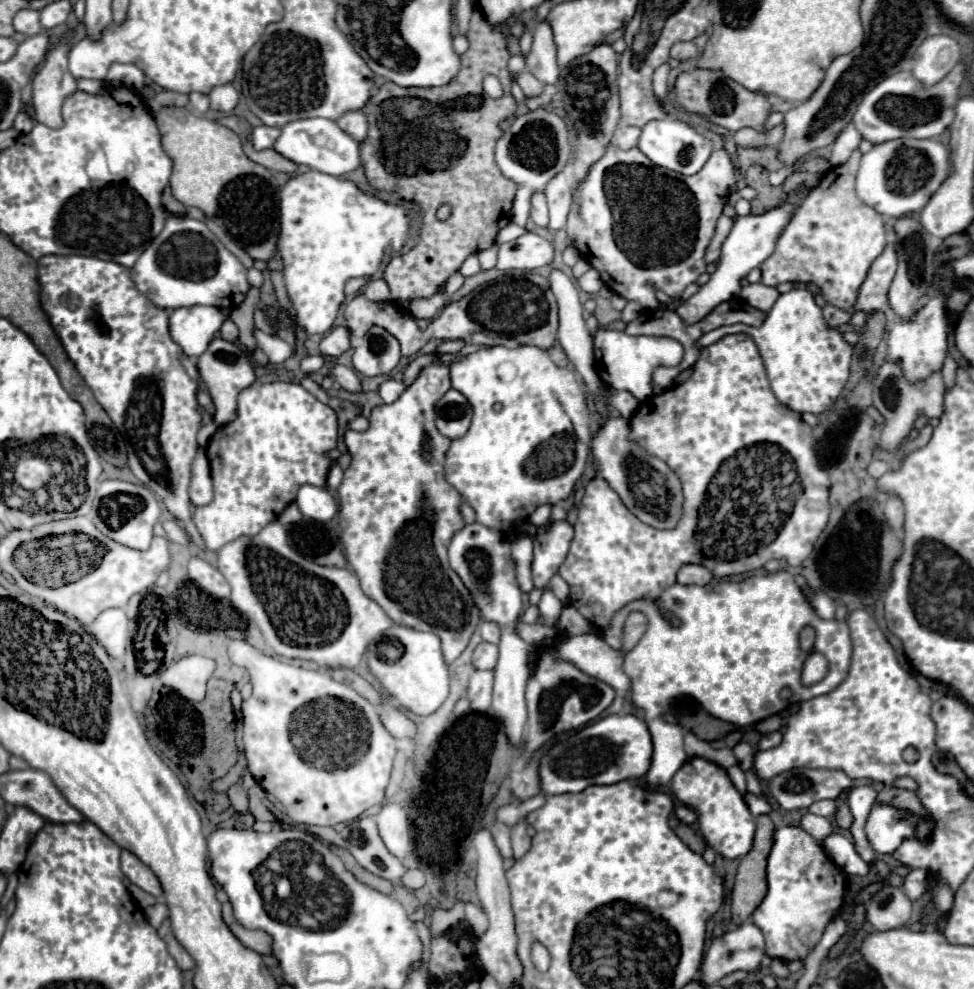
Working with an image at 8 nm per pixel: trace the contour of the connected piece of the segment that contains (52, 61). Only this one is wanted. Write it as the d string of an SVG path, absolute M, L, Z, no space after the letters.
M70 36L56 44L42 66L42 70L32 80L32 106L36 120L48 128L62 128L62 104L72 96L78 86L72 74L68 72L68 44Z

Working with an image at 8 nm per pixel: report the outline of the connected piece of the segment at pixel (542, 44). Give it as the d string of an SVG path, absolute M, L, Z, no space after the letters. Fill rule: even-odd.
M540 22L534 32L532 50L526 56L528 70L544 84L556 84L560 68L556 62L556 44L552 40L552 30L546 22Z

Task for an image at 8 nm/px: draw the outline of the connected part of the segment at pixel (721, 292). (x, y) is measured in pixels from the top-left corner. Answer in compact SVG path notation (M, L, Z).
M790 196L784 204L766 210L764 214L748 214L748 216L738 216L734 222L732 232L728 234L726 242L722 244L722 256L718 260L718 268L716 272L710 276L710 280L684 304L678 306L678 314L684 318L684 322L698 322L700 318L704 318L704 314L708 314L708 310L712 310L712 306L718 306L720 302L726 302L728 298L734 298L740 294L740 280L754 268L758 268L772 252L776 246L776 240L780 238L782 230L786 228L786 224L792 220L796 210L794 204L794 196Z

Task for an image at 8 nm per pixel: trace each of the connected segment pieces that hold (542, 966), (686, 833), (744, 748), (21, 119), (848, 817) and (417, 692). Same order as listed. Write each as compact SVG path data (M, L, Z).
M534 944L534 966L542 972L550 966L550 954L542 944Z
M678 824L678 828L676 828L676 834L680 836L680 840L684 842L684 844L688 844L694 852L698 852L698 854L702 854L702 850L704 850L704 846L706 846L706 842L704 842L704 838L696 832L696 830L692 830L688 824Z
M740 742L740 744L736 744L736 746L732 748L732 752L734 752L734 756L736 756L736 760L738 760L738 766L740 766L742 770L750 770L750 768L752 768L754 750L752 750L750 744Z
M20 112L20 114L16 116L14 130L16 130L16 132L20 132L20 134L28 134L28 132L34 128L34 124L36 124L36 120L34 120L30 114L26 114L26 112Z
M844 800L838 804L838 810L836 810L836 824L838 824L838 828L844 828L844 830L848 830L848 826L852 824L852 814L850 814L848 806L844 804Z
M392 626L384 638L368 646L368 666L380 684L410 712L428 716L448 698L448 664L442 656L440 638L432 632L418 632L404 626Z

